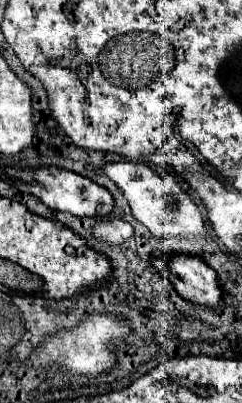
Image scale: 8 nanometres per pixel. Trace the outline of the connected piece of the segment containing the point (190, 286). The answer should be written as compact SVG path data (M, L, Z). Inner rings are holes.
M175 255L165 265L165 259L153 259L153 265L171 279L177 293L193 303L209 309L219 309L223 289L217 273L199 257Z

